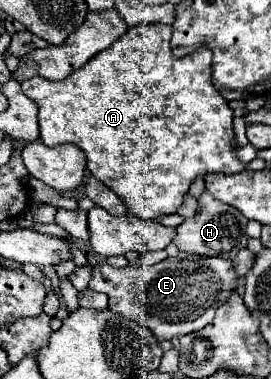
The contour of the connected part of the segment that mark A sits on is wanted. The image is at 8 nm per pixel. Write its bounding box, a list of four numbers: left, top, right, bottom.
[22,24,244,220]

